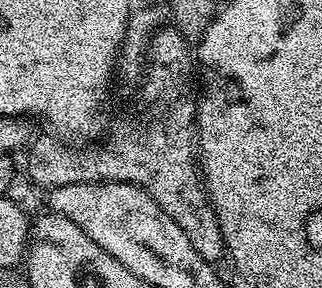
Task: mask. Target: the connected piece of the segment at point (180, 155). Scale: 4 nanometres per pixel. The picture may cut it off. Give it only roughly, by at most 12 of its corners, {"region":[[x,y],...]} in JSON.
{"region":[[190,52],[153,69],[94,149],[28,146],[42,190],[129,182],[203,259],[226,256],[197,146]]}

